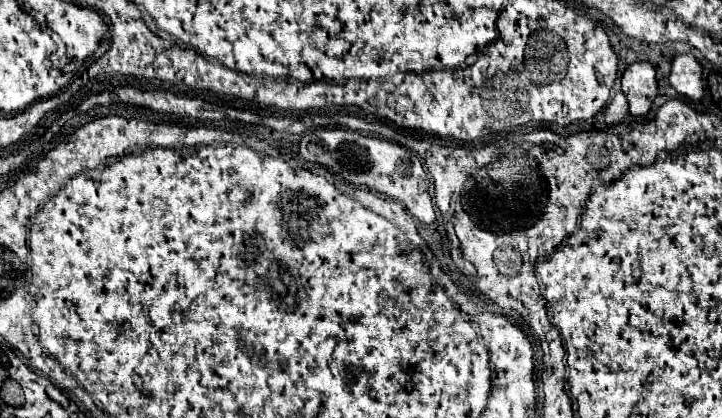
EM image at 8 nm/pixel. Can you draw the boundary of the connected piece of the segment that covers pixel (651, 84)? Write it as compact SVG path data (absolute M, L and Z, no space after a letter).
M648 62L630 64L622 76L622 92L628 100L628 112L632 116L646 116L658 94L654 68Z

